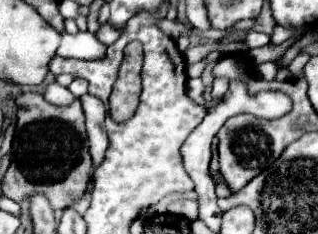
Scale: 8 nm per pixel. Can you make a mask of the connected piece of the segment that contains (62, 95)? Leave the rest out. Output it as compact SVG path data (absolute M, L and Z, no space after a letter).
M54 81L54 83L50 83L50 85L46 87L44 99L50 101L50 103L54 103L54 105L70 105L70 103L74 101L74 95L72 95L66 87L62 87L62 85L58 85L58 83Z

